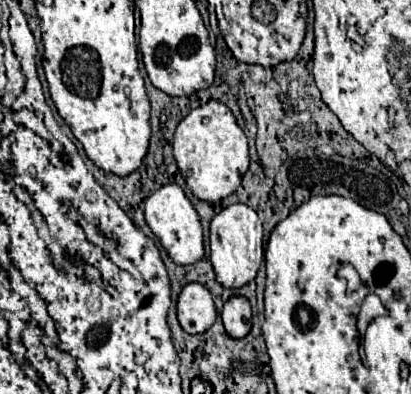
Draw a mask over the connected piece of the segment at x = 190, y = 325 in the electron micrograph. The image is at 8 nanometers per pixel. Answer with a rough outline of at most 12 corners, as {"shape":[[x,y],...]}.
{"shape":[[187,284],[177,300],[185,332],[203,334],[217,318],[211,292]]}

